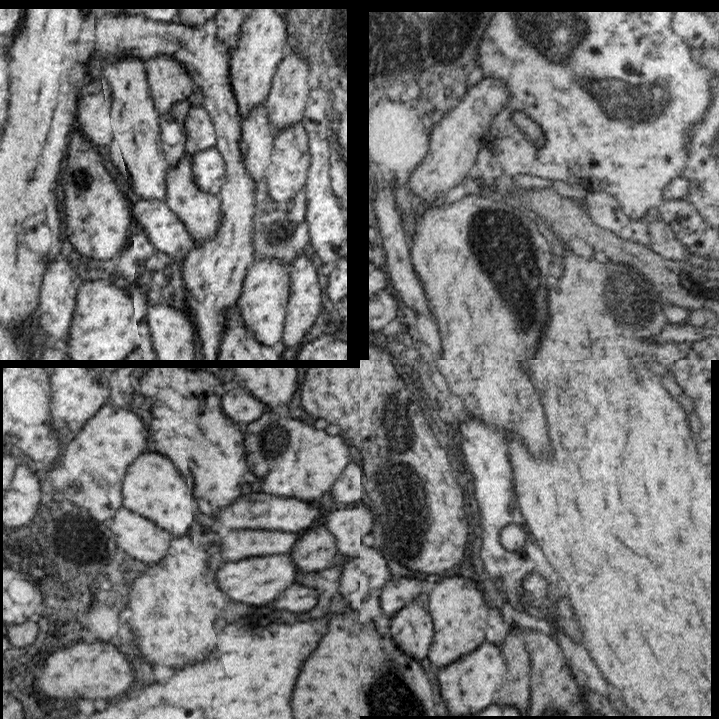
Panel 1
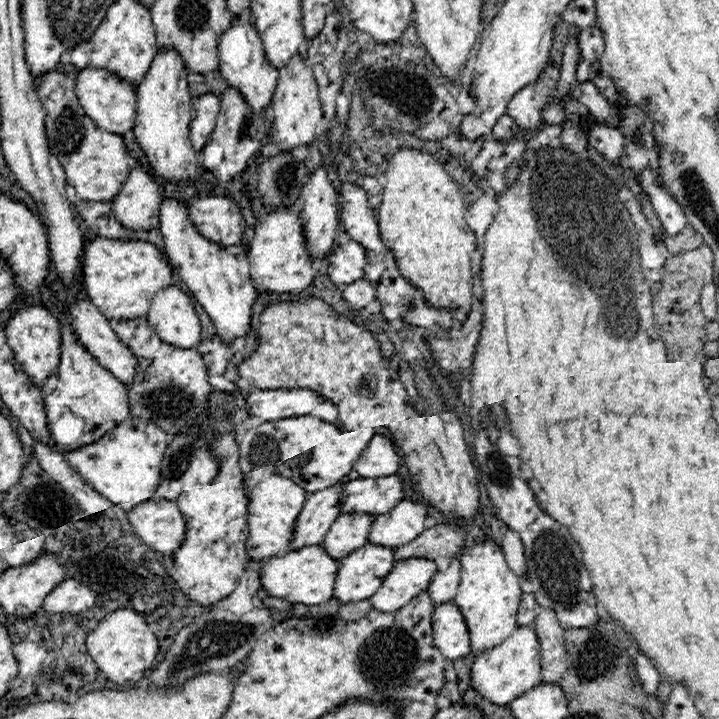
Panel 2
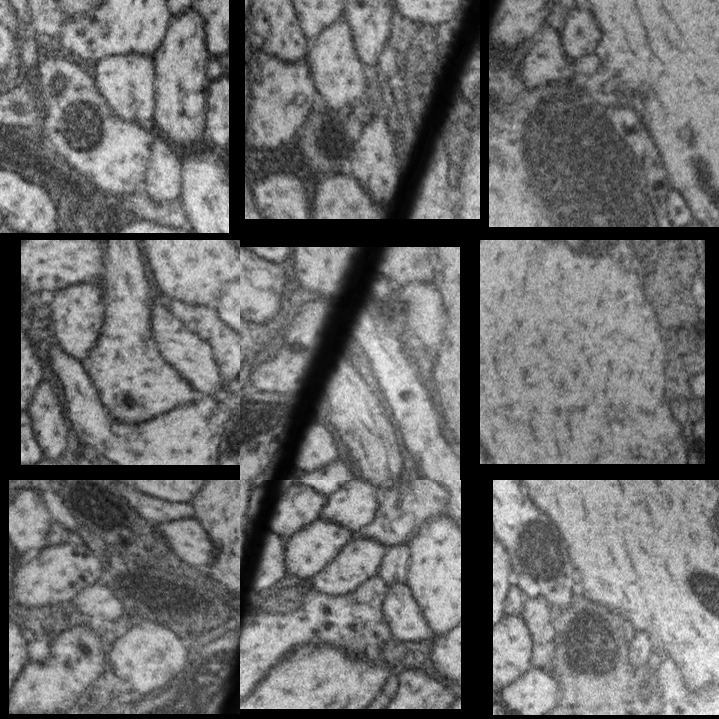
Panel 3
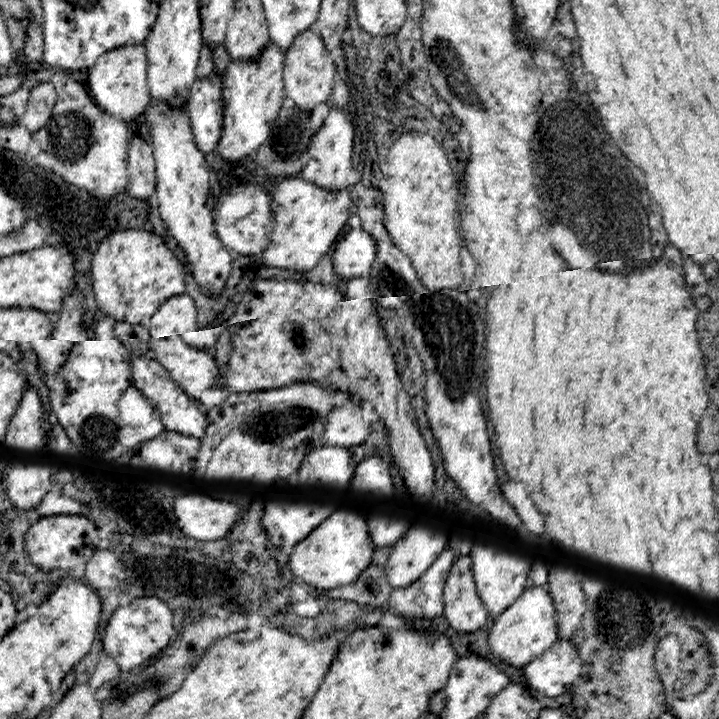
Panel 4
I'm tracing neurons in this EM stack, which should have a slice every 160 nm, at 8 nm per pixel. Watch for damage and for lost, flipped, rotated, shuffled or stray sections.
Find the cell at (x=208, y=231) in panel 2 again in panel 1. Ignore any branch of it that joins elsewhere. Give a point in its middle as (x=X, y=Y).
(x=165, y=228)

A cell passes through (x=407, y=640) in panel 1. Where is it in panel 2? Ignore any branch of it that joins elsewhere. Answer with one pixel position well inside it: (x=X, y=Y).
(x=450, y=632)

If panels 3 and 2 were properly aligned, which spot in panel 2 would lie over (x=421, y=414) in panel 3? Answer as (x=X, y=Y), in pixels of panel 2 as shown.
(x=484, y=413)

